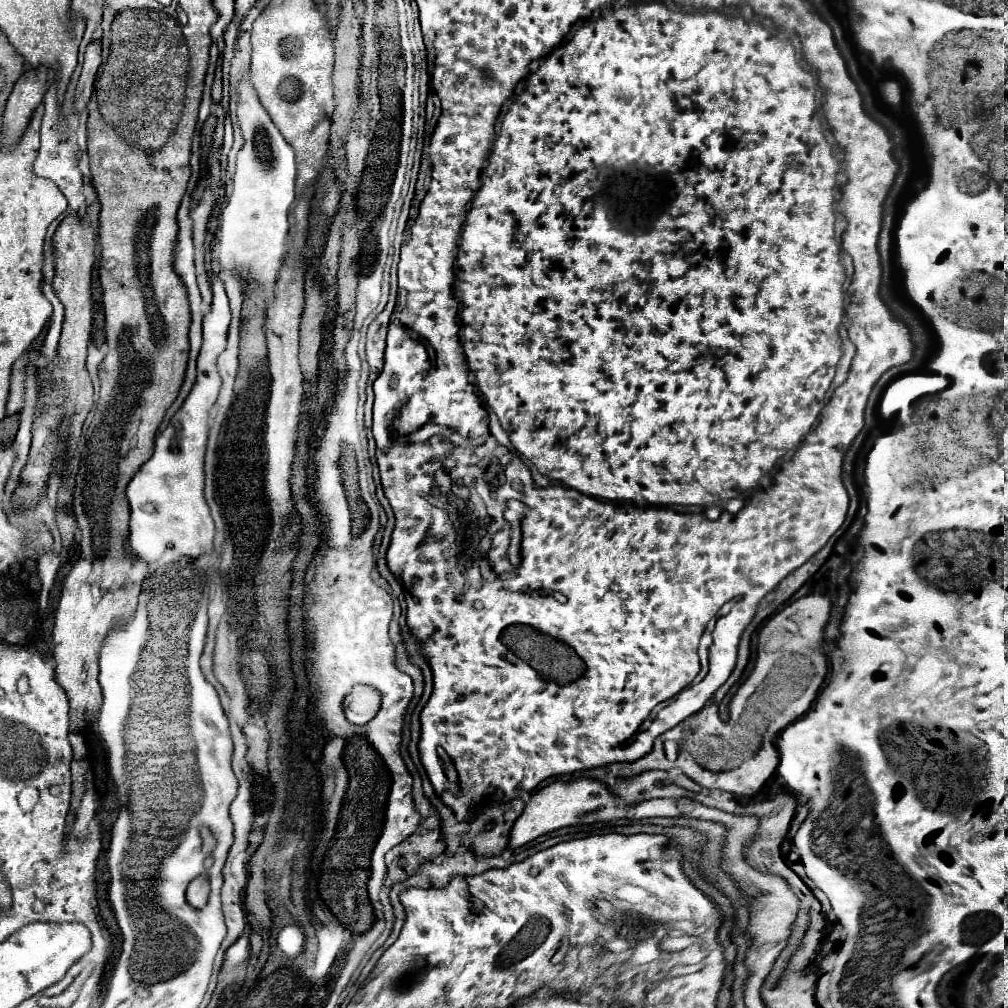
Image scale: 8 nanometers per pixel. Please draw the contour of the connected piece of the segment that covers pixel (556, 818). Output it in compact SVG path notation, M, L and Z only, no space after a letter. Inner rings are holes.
M577 779L571 783L551 783L543 789L539 789L527 803L525 811L521 813L521 817L515 821L511 833L509 833L509 849L517 849L541 835L547 835L555 829L561 827L571 827L571 825L589 825L589 823L597 823L597 821L613 821L613 819L645 819L649 817L649 805L643 803L639 807L617 807L615 805L615 797L605 789L603 783L593 781L593 779ZM587 797L609 797L609 803L593 809L591 813L587 813Z

